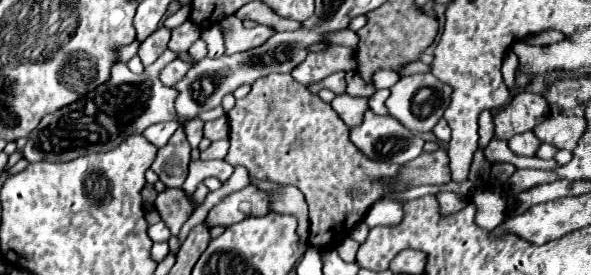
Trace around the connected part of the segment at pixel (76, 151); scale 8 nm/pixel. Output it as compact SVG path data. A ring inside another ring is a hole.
M164 51L158 61L142 75L132 73L124 63L116 63L112 67L112 75L106 83L102 83L96 91L84 95L76 103L62 107L40 121L40 127L30 133L26 147L22 149L24 159L30 163L36 161L70 161L88 153L102 153L118 147L130 135L142 133L152 123L174 121L174 101L178 91L174 87L164 87L158 81L158 73L170 63L178 59L178 53ZM88 145L88 147L84 147Z

